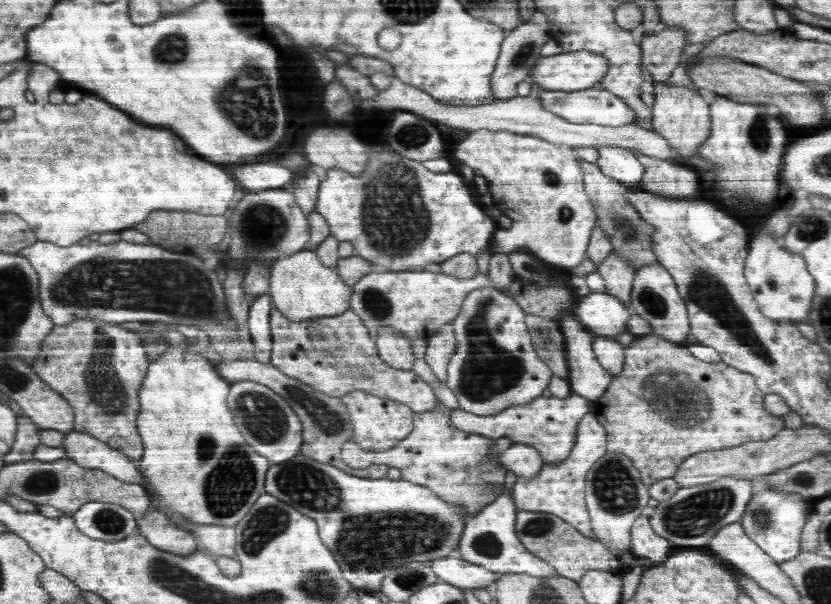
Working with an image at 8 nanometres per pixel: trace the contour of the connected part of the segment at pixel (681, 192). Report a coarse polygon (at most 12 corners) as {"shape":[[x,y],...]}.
{"shape":[[640,153],[641,188],[654,195],[692,198],[701,177],[687,164]]}

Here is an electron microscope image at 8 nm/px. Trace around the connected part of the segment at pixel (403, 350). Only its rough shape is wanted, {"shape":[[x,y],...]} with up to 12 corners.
{"shape":[[394,328],[374,335],[379,356],[392,368],[408,372],[415,356],[411,341]]}

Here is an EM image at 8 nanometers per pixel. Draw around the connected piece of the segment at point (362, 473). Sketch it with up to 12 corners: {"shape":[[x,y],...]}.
{"shape":[[244,360],[216,365],[230,384],[251,380],[284,397],[302,421],[301,454],[367,479],[342,459],[354,439],[351,413],[339,397]]}

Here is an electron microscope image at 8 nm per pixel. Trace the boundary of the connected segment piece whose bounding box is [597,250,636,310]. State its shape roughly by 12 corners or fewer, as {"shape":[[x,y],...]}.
{"shape":[[616,251],[599,264],[605,292],[626,304],[635,268]]}

